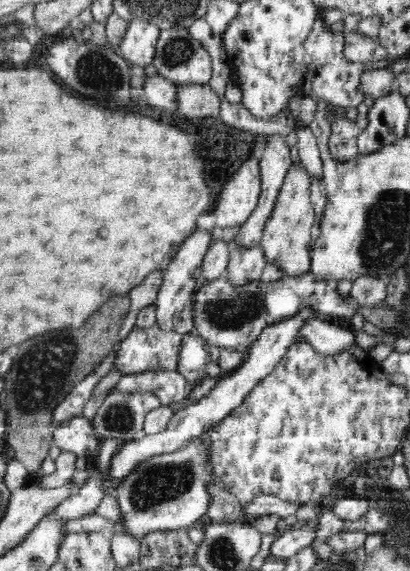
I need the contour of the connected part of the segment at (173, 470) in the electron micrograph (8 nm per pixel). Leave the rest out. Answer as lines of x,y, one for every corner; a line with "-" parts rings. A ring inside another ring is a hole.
192,440
176,452
150,456
142,460
128,476
124,476
115,487
122,522
114,524
114,532
124,532
134,537
143,537
156,531
190,528
206,515
210,495
206,482
213,475
208,466
206,442

